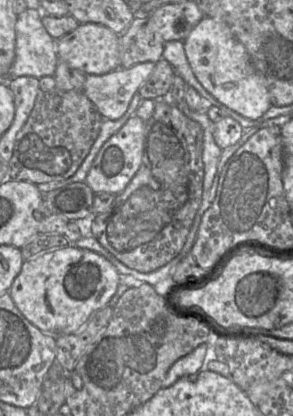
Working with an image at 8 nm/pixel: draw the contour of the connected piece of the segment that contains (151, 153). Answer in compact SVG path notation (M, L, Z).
M156 100L152 116L145 121L142 163L126 188L116 195L112 207L92 220L93 237L118 261L141 273L151 273L179 254L194 222L200 222L210 207L209 191L203 193L203 131L199 123L185 116L177 106Z

